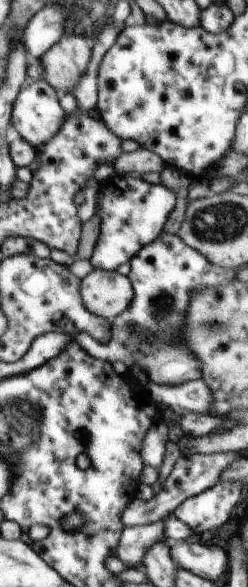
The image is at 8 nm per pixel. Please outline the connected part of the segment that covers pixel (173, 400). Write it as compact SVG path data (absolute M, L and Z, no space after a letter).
M202 379L183 382L178 386L168 386L146 381L147 393L157 405L163 405L172 410L194 412L209 415L211 404L211 390Z

